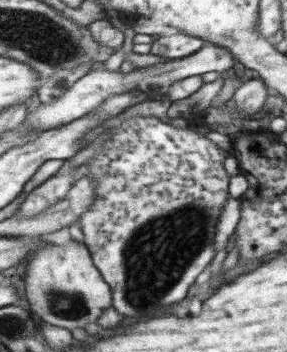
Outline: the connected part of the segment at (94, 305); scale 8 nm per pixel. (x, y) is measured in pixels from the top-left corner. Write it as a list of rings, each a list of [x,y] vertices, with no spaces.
[[[72,240],[65,246],[47,243],[41,249],[30,256],[30,263],[27,266],[29,271],[29,299],[31,299],[31,307],[37,315],[41,315],[45,321],[53,323],[53,325],[63,325],[67,329],[79,329],[79,327],[87,327],[89,323],[97,323],[103,313],[113,307],[113,289],[111,285],[105,281],[103,272],[99,271],[91,251],[87,245]]]

